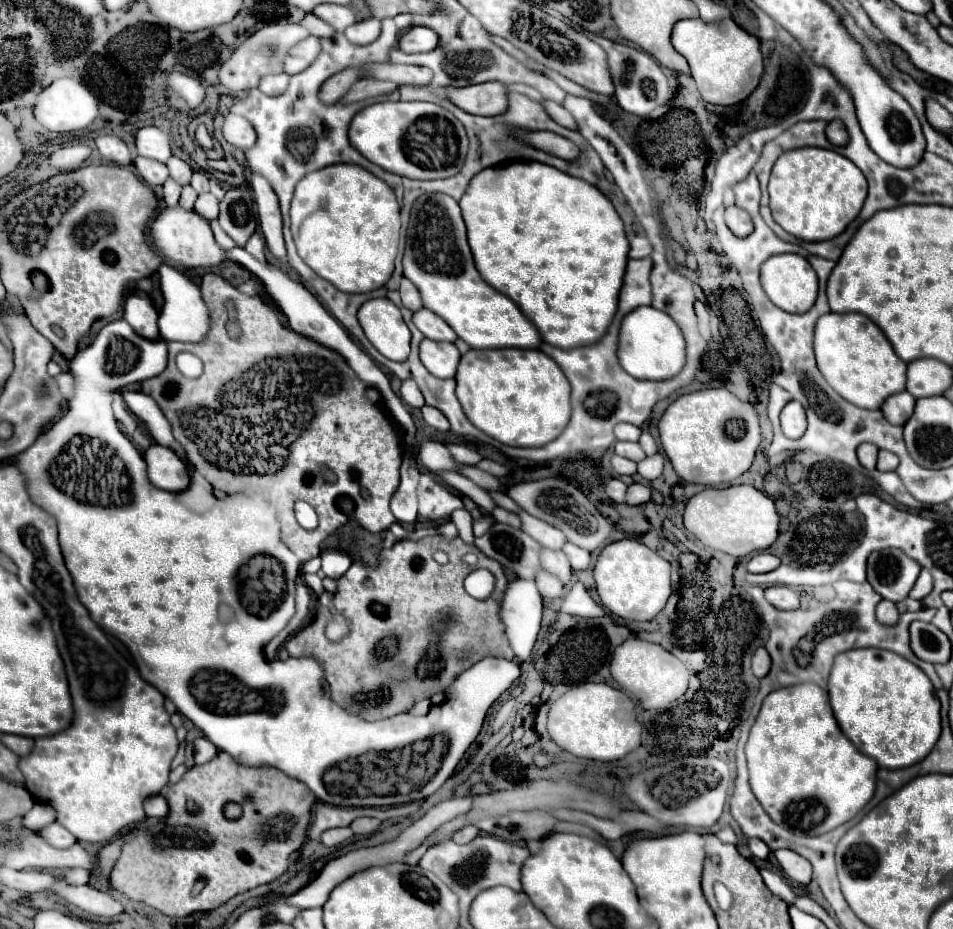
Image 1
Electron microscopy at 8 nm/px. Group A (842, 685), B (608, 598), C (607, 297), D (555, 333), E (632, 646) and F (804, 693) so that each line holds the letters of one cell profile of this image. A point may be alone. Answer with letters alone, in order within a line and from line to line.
A
B
C D
E
F

